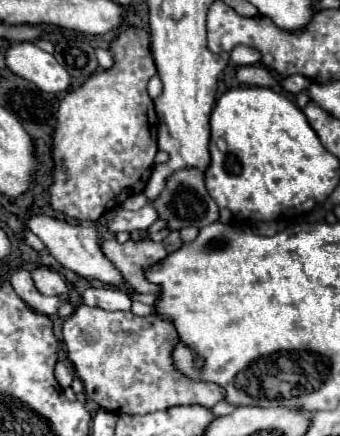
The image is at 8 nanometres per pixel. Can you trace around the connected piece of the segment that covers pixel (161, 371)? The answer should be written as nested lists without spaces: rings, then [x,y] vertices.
[[[81,305],[73,311],[71,317],[65,319],[63,341],[69,359],[73,361],[73,367],[85,385],[87,397],[91,397],[99,407],[111,413],[147,415],[175,405],[213,407],[223,399],[223,389],[217,389],[217,385],[209,385],[203,381],[189,381],[183,373],[177,373],[171,357],[173,345],[177,343],[177,333],[173,333],[171,321],[165,321],[157,315],[137,317],[131,311],[105,311],[99,307]]]

